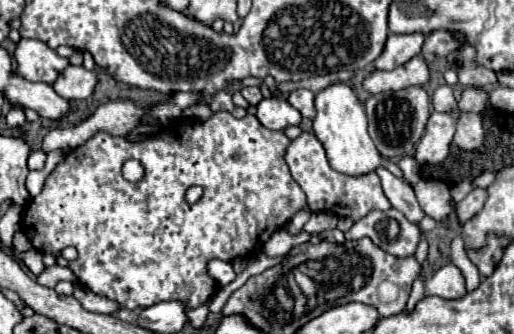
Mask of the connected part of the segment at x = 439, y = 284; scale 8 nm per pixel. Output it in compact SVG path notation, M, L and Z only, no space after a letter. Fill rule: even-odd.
M444 265L434 273L432 279L424 283L424 295L436 295L442 299L460 299L466 295L466 285L460 269L456 265Z

